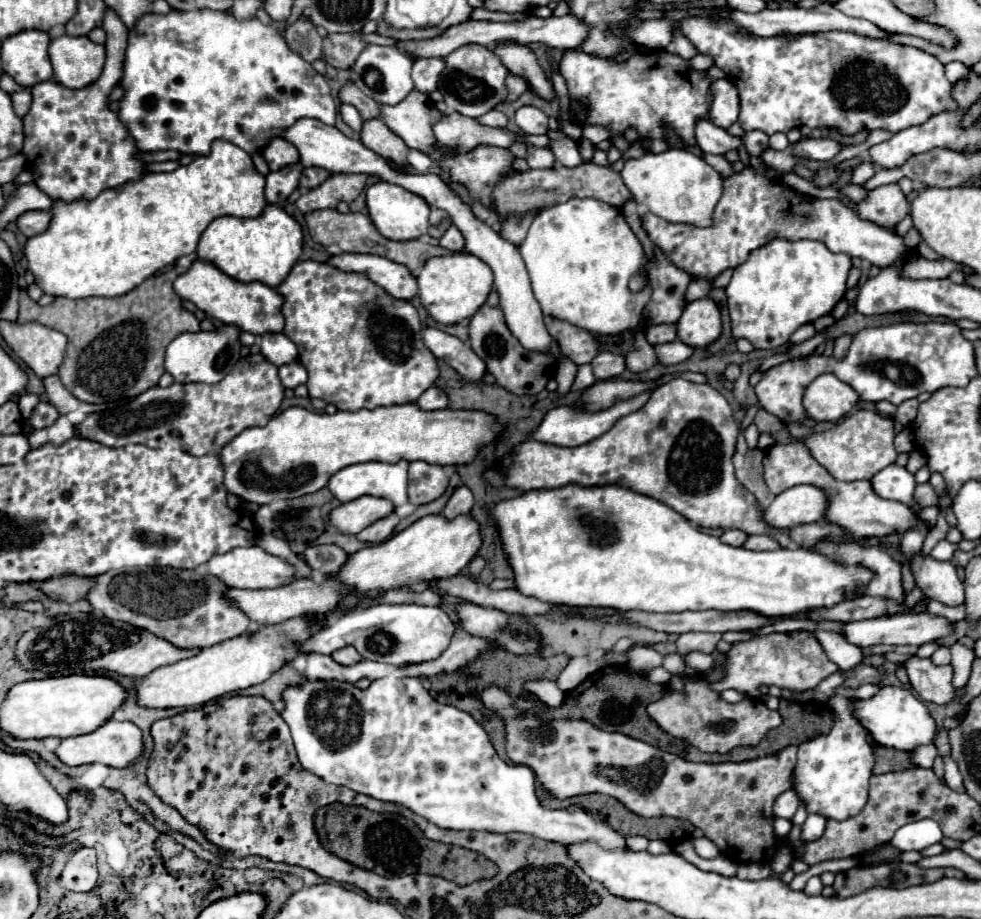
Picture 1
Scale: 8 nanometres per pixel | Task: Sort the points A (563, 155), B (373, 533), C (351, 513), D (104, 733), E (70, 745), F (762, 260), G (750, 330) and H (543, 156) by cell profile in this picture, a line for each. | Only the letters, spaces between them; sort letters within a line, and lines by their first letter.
A
B
C
D E
F G
H

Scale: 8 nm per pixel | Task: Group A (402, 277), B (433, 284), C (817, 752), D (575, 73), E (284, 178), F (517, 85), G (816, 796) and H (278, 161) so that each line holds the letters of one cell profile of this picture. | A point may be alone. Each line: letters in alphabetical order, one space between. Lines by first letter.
A
B
C G
D
E
F
H

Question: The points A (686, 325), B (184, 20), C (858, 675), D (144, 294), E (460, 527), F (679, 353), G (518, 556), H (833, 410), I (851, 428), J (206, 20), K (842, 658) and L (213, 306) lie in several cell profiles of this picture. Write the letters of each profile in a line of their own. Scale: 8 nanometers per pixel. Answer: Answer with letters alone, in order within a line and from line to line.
A
B J
C
D
E
F
G
H
I
K
L

